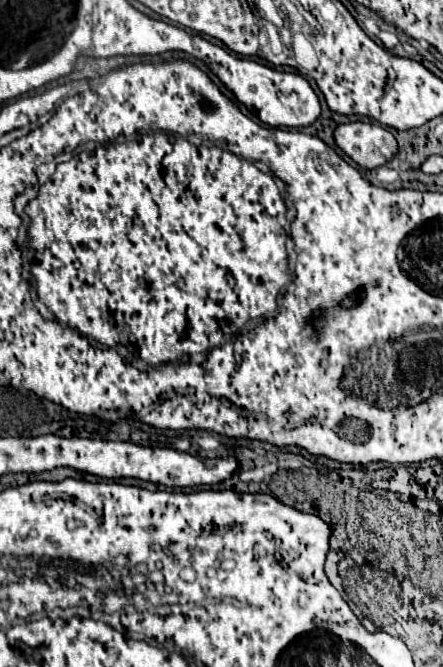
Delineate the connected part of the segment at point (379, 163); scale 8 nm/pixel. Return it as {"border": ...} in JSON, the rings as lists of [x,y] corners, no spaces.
{"border":[[[363,121],[339,125],[333,131],[333,139],[347,157],[365,169],[383,167],[397,155],[399,149],[395,137],[387,129]]]}

